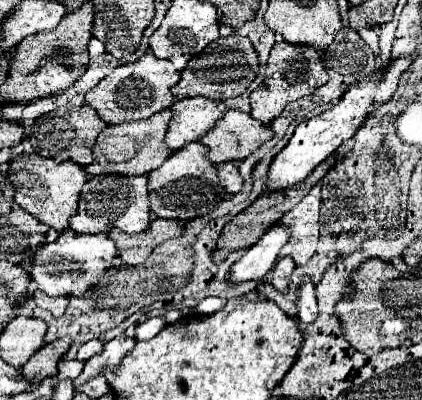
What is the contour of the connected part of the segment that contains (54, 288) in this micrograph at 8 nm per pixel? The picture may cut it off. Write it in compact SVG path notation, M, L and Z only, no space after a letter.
M60 234L56 242L42 244L34 256L28 270L30 280L44 290L48 296L82 296L90 286L98 282L106 268L114 266L116 246L106 234Z

